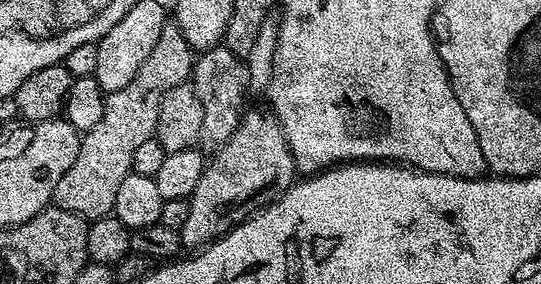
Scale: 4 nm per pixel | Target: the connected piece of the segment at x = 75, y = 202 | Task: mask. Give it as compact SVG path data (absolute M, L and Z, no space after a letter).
M166 22L162 26L162 34L158 34L158 43L154 50L150 50L146 62L142 62L138 74L134 74L134 79L122 86L122 90L105 95L98 126L81 135L74 166L70 166L70 170L62 174L58 186L54 186L52 204L55 207L70 210L70 214L78 214L89 222L112 212L114 197L122 187L122 178L126 178L132 171L134 150L156 135L162 98L174 90L174 86L189 83L193 63L194 50L186 38L182 38L182 30L175 22Z

